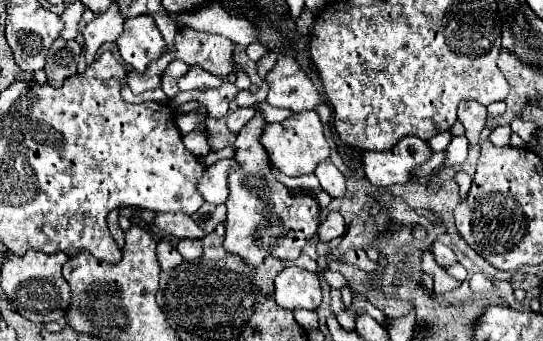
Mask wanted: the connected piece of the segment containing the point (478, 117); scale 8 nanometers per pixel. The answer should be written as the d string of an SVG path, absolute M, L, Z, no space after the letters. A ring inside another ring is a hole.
M464 101L458 105L458 119L466 127L466 137L470 145L476 145L480 131L486 125L486 107L478 101Z

